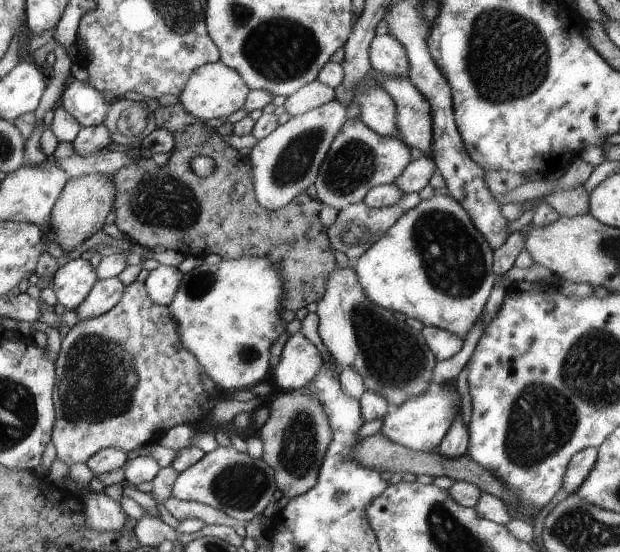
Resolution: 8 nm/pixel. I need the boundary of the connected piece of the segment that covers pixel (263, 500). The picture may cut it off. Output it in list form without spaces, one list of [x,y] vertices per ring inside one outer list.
[[[229,445],[215,447],[197,463],[179,473],[172,484],[169,497],[209,505],[241,525],[255,515],[264,514],[268,504],[273,501],[275,490],[273,469],[267,463],[261,458],[253,459],[247,453],[239,453]]]

